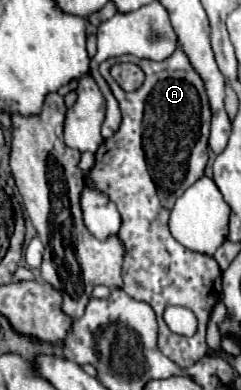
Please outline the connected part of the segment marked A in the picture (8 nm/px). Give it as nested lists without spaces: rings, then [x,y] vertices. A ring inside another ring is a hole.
[[[180,45],[164,61],[140,59],[140,57],[134,57],[134,55],[120,55],[120,57],[106,59],[100,65],[100,75],[106,79],[106,83],[110,85],[114,97],[120,103],[122,123],[120,123],[120,129],[98,147],[96,163],[94,163],[94,169],[92,169],[88,181],[96,189],[100,189],[102,193],[108,193],[108,197],[116,203],[116,207],[120,211],[120,217],[122,217],[122,227],[118,231],[118,237],[126,247],[124,267],[122,267],[122,273],[124,273],[124,287],[122,289],[130,297],[134,297],[136,301],[146,301],[154,309],[156,321],[158,321],[158,327],[160,327],[158,329],[158,347],[160,347],[160,351],[166,357],[170,357],[174,363],[178,363],[180,367],[190,367],[208,353],[206,325],[208,325],[208,319],[210,319],[210,313],[212,313],[214,305],[220,301],[220,295],[222,295],[222,271],[210,255],[194,253],[194,251],[186,249],[184,245],[180,245],[170,235],[168,215],[170,215],[170,209],[172,209],[174,201],[192,183],[196,183],[198,179],[204,177],[204,167],[206,167],[206,161],[208,161],[208,135],[210,135],[210,121],[212,121],[206,87],[204,87],[204,81],[198,75],[198,71],[190,65],[190,59],[186,57],[186,53]],[[118,61],[132,61],[138,67],[142,67],[142,71],[146,73],[146,81],[138,91],[126,93],[114,83],[114,79],[110,77],[110,67]],[[168,305],[188,307],[198,317],[196,335],[182,337],[182,335],[172,333],[166,327],[166,323],[162,321],[162,311]]]

